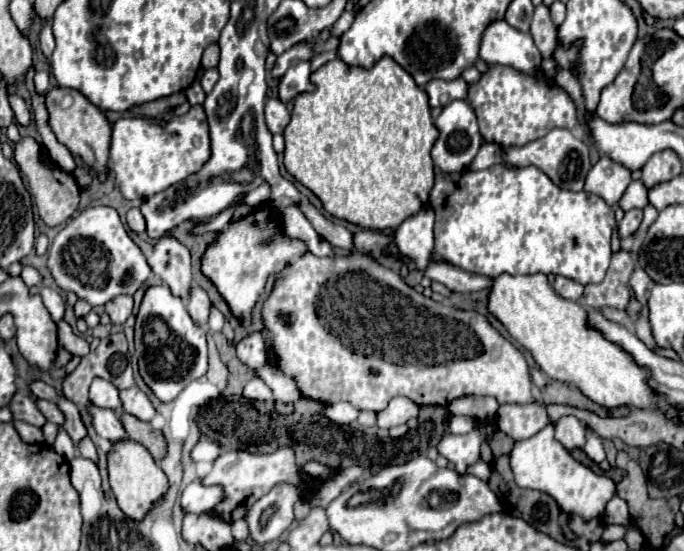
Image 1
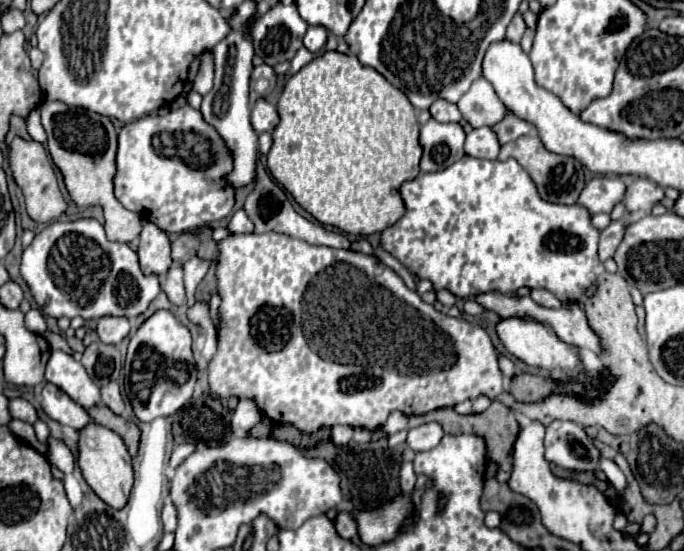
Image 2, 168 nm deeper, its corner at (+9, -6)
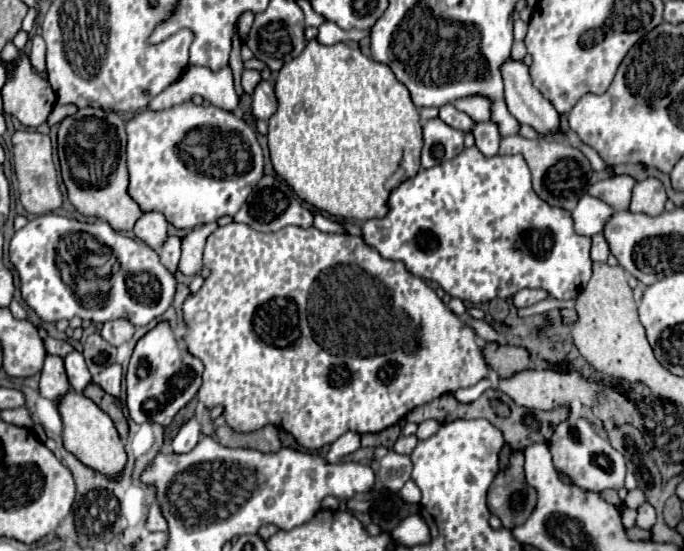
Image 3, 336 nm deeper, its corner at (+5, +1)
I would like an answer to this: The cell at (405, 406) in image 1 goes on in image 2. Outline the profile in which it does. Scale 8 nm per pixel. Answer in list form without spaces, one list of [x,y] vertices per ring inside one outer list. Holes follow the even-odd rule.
[[[393,411],[389,415],[389,419],[387,419],[387,423],[381,427],[381,431],[389,433],[389,435],[393,435],[393,433],[397,433],[401,429],[407,429],[407,415],[403,415],[399,411]]]

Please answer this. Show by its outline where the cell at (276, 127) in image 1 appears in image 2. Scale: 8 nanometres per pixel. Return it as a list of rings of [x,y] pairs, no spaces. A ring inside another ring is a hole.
[[[259,99],[255,105],[253,105],[253,111],[251,111],[251,125],[257,133],[263,133],[263,131],[273,131],[279,123],[279,115],[277,115],[277,107],[271,105],[269,101],[265,99]]]

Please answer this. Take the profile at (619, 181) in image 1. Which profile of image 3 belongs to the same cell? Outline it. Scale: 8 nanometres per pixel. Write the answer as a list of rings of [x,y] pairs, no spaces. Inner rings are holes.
[[[611,176],[595,182],[589,188],[589,194],[607,202],[615,210],[623,210],[623,208],[629,208],[633,184],[635,180],[631,176]]]

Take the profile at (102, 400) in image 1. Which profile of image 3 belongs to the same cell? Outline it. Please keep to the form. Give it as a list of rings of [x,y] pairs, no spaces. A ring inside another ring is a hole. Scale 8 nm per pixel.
[[[73,350],[71,354],[65,356],[65,370],[67,370],[67,378],[75,392],[81,394],[91,384],[91,374],[87,370],[87,364],[85,364],[81,352]]]

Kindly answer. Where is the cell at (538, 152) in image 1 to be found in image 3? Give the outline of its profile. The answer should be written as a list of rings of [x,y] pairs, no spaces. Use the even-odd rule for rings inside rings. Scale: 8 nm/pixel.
[[[515,134],[515,136],[505,136],[501,140],[499,154],[501,156],[503,154],[523,154],[523,158],[527,160],[527,164],[531,168],[533,188],[535,188],[537,196],[551,206],[573,210],[577,206],[579,198],[585,196],[591,186],[589,180],[591,180],[593,170],[591,170],[587,156],[579,148],[573,148],[567,142],[555,142],[555,140],[547,140],[547,138],[527,140],[527,138]]]

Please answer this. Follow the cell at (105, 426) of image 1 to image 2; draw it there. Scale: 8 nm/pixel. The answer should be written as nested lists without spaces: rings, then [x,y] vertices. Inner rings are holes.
[[[47,383],[41,391],[43,395],[43,411],[47,417],[59,421],[61,425],[69,425],[73,429],[81,429],[87,423],[91,423],[91,417],[83,407],[79,407],[65,391],[55,387],[53,383]]]

